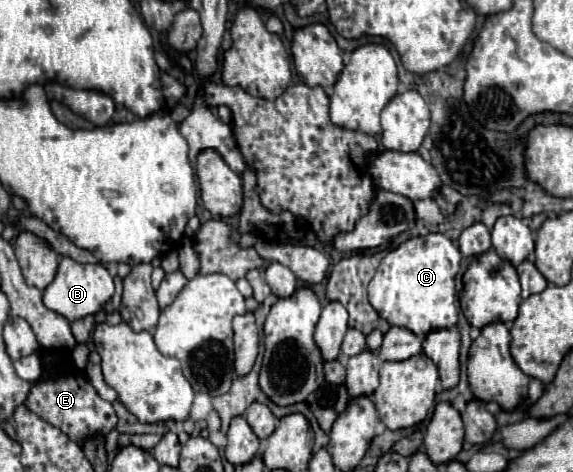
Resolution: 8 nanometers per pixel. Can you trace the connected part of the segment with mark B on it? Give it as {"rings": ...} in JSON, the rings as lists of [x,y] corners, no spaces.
{"rings":[[[63,257],[53,283],[43,291],[43,303],[47,309],[63,315],[67,321],[73,323],[87,315],[99,313],[103,305],[113,297],[113,293],[115,293],[113,277],[107,273],[107,269],[101,263],[81,265],[69,257]]]}

